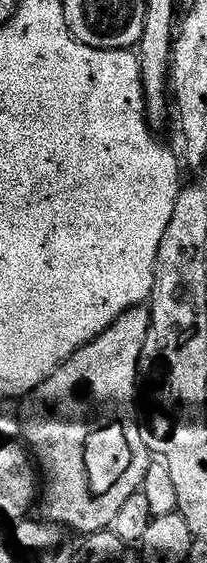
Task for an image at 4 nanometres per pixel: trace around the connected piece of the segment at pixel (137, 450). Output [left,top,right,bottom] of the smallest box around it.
[21,320,151,535]

